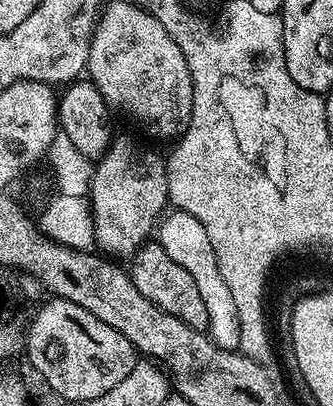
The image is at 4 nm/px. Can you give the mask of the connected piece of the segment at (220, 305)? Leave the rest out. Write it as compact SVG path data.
M183 210L169 211L159 223L156 240L176 264L187 269L195 281L204 308L207 309L209 324L206 330L210 338L222 350L238 350L240 340L239 317L236 313L238 298L226 284L227 277L216 262L216 252L213 251L212 242L203 224L191 213Z

